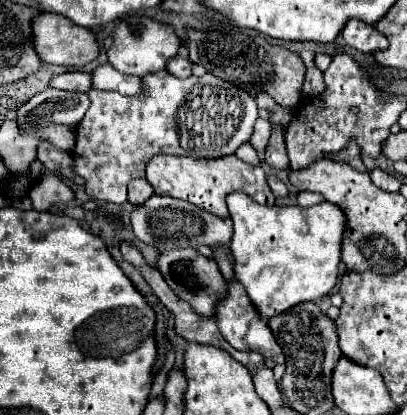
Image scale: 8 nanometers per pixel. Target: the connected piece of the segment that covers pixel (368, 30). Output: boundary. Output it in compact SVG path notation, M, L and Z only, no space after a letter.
M349 20L341 32L343 40L361 52L377 52L389 46L389 40L371 24L363 24L359 20Z

